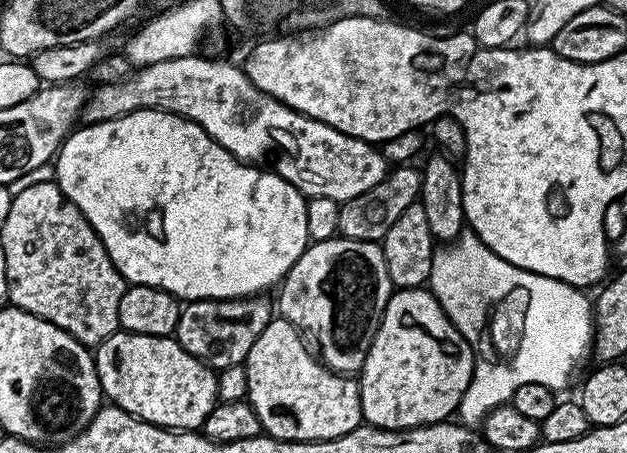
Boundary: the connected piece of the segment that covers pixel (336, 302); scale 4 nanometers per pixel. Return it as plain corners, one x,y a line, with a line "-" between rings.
334,238
318,244
310,243
305,253
297,259
295,266
291,266
291,270
281,281
281,297
275,300
275,304
280,315
297,327
298,332
308,337
315,348
317,343
316,351
326,368
342,374
357,374
367,358
367,350
371,350
371,342
379,330
383,310
394,291
380,243
372,240

